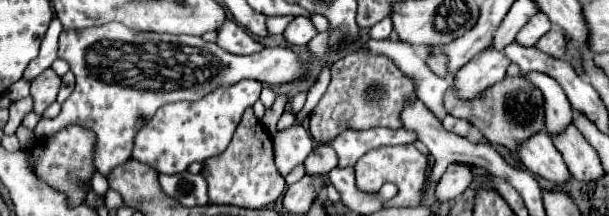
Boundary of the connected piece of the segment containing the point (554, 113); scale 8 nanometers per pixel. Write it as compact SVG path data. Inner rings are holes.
M529 73L527 79L537 85L543 95L545 95L545 111L547 111L547 129L553 135L561 135L565 131L567 125L571 125L573 121L573 109L569 99L565 97L563 89L559 87L557 81L549 79L549 75L541 75L541 73Z

